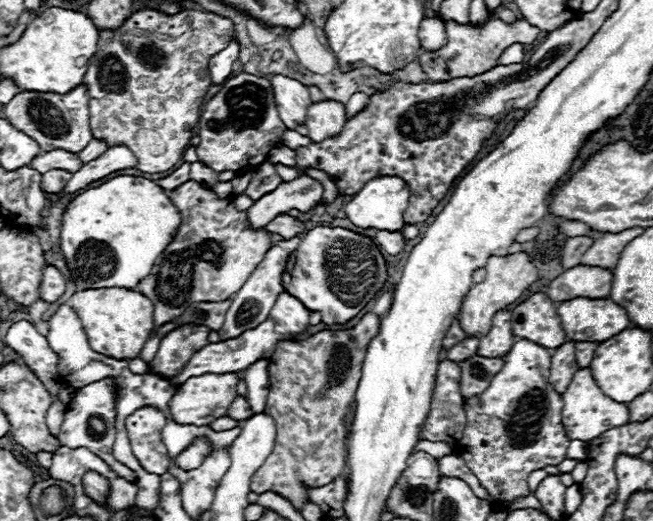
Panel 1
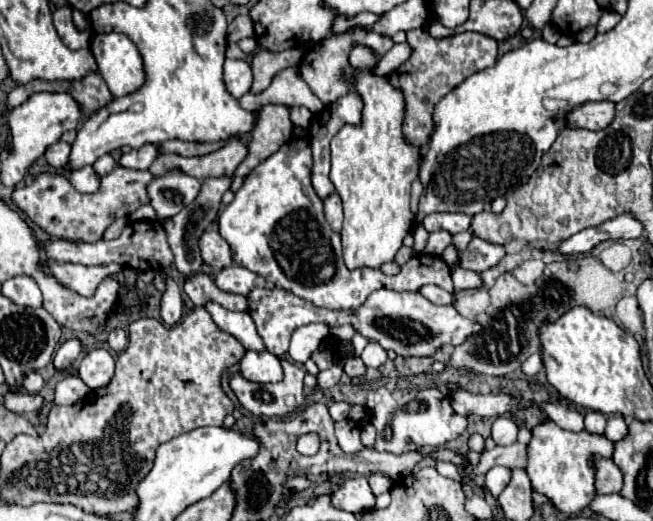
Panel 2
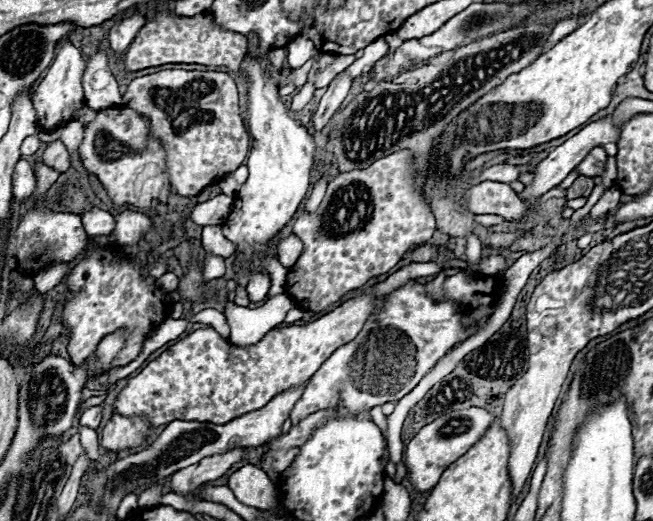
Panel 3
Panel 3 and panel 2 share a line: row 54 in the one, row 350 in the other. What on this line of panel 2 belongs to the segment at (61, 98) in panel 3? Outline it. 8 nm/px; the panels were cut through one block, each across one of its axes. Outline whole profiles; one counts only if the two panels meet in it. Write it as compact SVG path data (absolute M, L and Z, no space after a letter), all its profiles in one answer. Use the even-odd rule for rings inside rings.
M78 338L66 340L64 344L60 344L60 348L54 354L54 368L56 370L64 370L68 366L72 366L72 362L82 354L82 342Z

